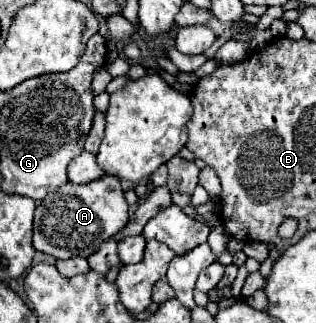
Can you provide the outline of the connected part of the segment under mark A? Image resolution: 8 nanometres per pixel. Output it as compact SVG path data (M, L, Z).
M103 175L87 185L65 183L57 193L51 193L35 209L33 247L35 251L53 255L55 259L89 257L97 247L117 235L129 221L129 205L121 181L113 175Z

